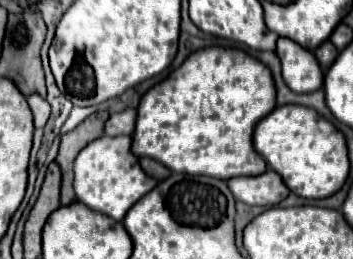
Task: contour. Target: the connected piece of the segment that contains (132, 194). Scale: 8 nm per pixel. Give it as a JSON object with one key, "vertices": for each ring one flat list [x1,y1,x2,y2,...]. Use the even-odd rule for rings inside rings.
{"vertices":[[101,136,93,140,89,146,85,146,79,156,75,158,73,166,75,178,73,188,77,202,89,206,95,212,101,212,117,222,121,222,127,214,127,210,147,192,155,188,155,180,149,178,141,166,139,160,131,154,131,136]]}

